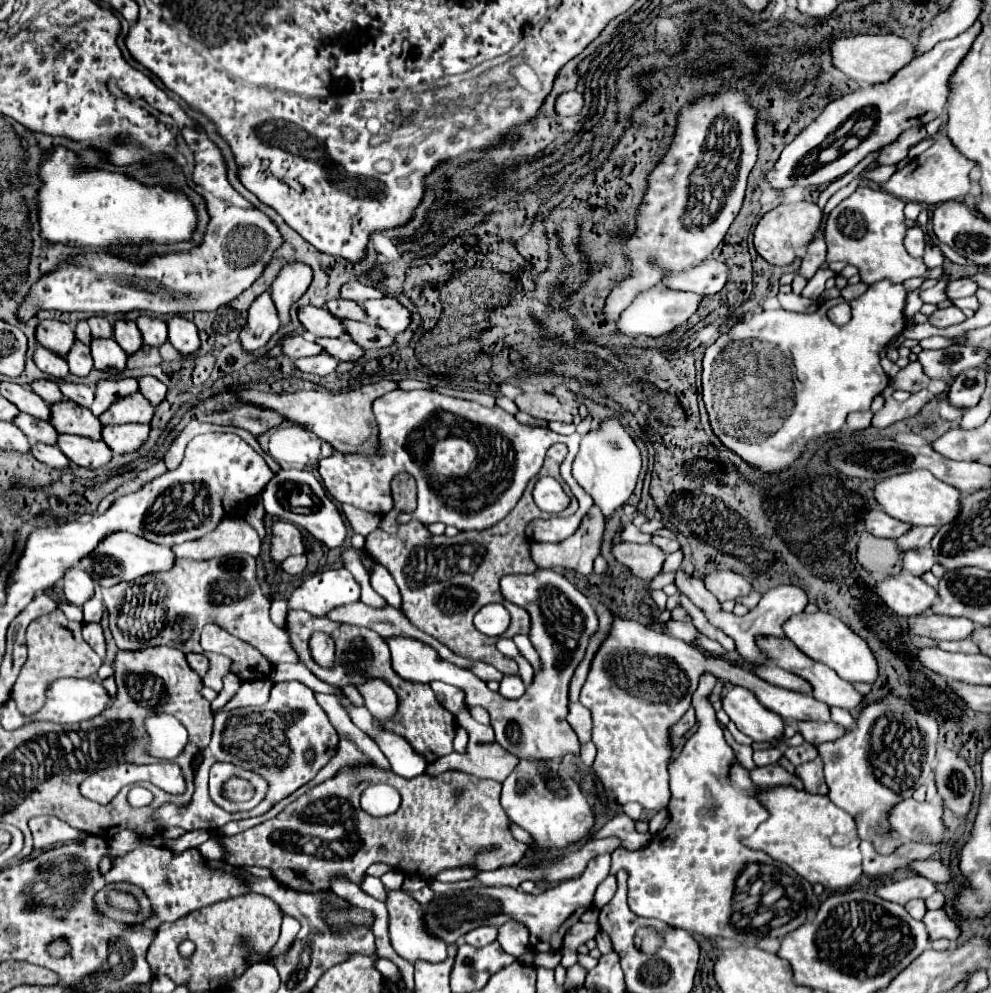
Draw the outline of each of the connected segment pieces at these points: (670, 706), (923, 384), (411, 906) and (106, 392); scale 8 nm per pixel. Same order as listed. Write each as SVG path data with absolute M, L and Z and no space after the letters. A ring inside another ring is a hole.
M615 618L611 636L595 654L579 700L593 716L593 744L597 746L593 764L595 778L607 792L615 794L617 804L639 802L645 810L655 812L669 804L667 764L673 756L669 732L689 710L691 696L703 674L713 674L727 684L749 688L765 708L785 720L829 722L829 706L815 700L811 694L777 688L751 670L719 656L705 656L679 638L647 628L635 620ZM625 688L631 688L631 692Z
M909 362L899 374L891 380L895 390L907 390L907 392L919 392L919 390L929 390L935 396L941 396L947 392L949 384L941 380L933 380L925 374L921 362Z
M411 874L405 876L405 890L399 892L387 892L387 910L389 910L389 936L391 936L391 944L397 950L399 956L403 956L405 960L419 960L419 958L431 958L431 962L445 962L447 960L447 946L445 942L433 938L425 926L423 926L423 908L409 898L405 892L409 890L419 890L423 888L427 882L421 878L413 878Z
M103 378L97 382L97 390L95 390L95 402L91 406L91 412L95 416L99 416L101 412L107 410L107 406L111 406L117 398L129 396L133 392L137 392L137 380L135 378Z

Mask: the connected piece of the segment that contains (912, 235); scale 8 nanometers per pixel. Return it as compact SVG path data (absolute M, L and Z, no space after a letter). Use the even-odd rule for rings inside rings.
M917 224L913 228L907 228L907 234L905 234L905 250L913 258L923 258L923 248L925 248L923 230Z

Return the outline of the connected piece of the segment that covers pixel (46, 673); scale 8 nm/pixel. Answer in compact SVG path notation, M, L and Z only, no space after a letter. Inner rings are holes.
M59 608L29 624L27 648L29 648L29 658L27 658L25 666L21 668L21 674L11 692L11 698L17 702L17 710L21 714L35 714L41 708L41 704L45 700L45 688L53 680L69 678L69 676L95 680L97 670L103 664L103 660L95 654L95 650L81 638L79 624L69 624L69 620L65 618L65 614Z

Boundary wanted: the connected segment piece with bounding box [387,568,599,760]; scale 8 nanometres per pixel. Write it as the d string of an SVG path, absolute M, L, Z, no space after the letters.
M535 570L533 574L509 574L501 578L501 594L505 600L525 608L531 616L529 640L535 646L541 668L535 672L533 682L527 686L525 694L519 700L507 700L501 694L495 694L481 682L475 674L465 668L453 666L437 656L433 648L423 642L409 638L391 638L387 640L393 658L393 670L411 682L449 682L465 690L465 704L483 706L491 714L491 724L495 728L497 742L515 754L517 758L561 758L565 752L579 752L579 740L575 730L567 722L569 714L569 682L575 674L575 668L583 660L591 636L599 628L597 614L591 602L559 572L555 570Z

